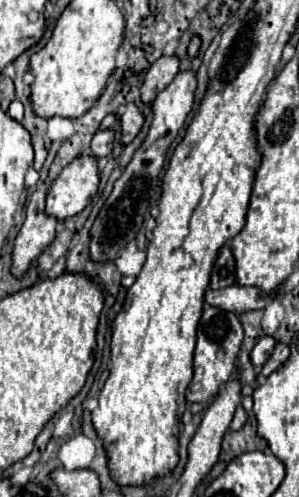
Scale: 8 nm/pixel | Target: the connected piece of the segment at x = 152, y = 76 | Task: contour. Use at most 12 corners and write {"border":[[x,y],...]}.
{"border":[[161,56],[145,76],[141,100],[151,104],[177,76],[177,56]]}

